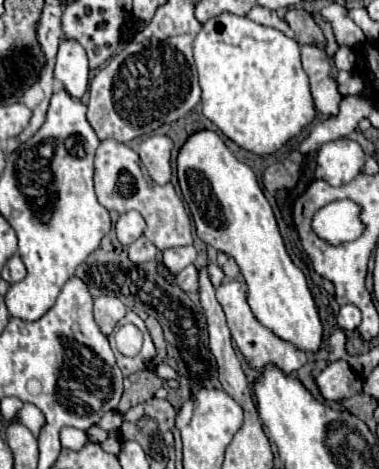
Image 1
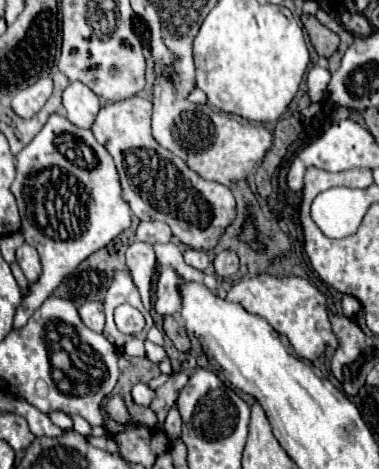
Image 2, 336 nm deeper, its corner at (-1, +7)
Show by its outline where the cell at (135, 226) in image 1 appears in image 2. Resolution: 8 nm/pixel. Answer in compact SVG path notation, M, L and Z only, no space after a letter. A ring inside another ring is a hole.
M143 220L137 226L137 240L149 242L149 244L169 242L171 240L171 228L159 220Z

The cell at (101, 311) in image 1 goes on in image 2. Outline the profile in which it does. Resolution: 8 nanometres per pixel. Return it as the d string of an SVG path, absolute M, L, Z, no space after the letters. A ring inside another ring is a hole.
M87 302L79 308L79 316L87 328L93 332L103 332L105 326L105 312L103 312L103 302Z

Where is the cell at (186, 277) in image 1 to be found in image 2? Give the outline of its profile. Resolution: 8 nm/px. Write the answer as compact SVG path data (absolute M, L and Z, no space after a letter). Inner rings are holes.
M187 248L185 250L185 262L197 270L205 270L209 266L209 256L203 252L203 250L193 250L193 248Z

